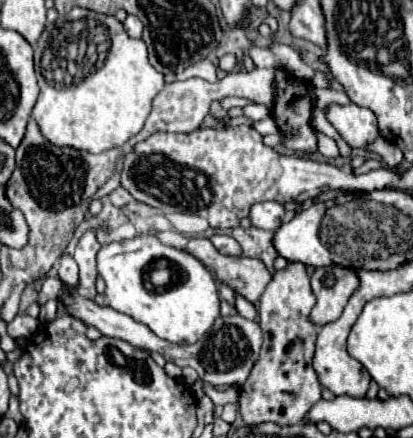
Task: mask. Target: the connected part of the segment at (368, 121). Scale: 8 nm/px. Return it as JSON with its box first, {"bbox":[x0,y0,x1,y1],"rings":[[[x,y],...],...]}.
{"bbox":[324,102,378,148],"rings":[[[354,102],[346,106],[330,104],[324,114],[326,120],[338,130],[338,134],[354,148],[362,148],[366,142],[378,138],[378,122],[370,108],[358,106]]]}

